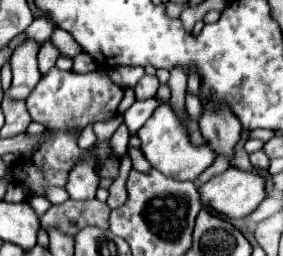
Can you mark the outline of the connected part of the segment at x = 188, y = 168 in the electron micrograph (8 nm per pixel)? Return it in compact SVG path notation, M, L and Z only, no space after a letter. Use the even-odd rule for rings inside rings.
M160 105L138 131L138 137L142 141L140 149L150 165L178 181L194 181L204 169L208 169L216 161L216 153L212 151L212 147L208 147L208 143L194 145L190 141L190 131L184 125L184 119L172 109L172 105Z

